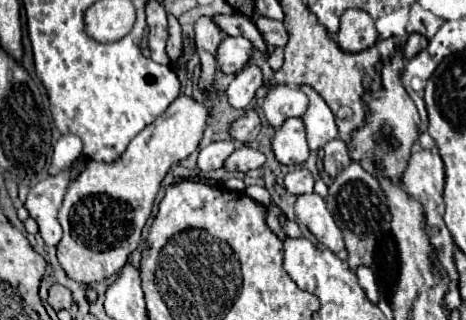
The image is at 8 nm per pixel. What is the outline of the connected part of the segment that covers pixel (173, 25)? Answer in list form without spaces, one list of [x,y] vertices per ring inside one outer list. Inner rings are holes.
[[[167,16],[168,19],[168,43],[166,43],[166,53],[172,61],[176,61],[182,55],[182,31],[180,23],[176,17]]]

